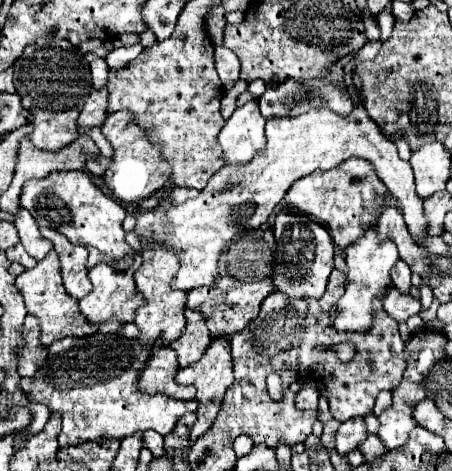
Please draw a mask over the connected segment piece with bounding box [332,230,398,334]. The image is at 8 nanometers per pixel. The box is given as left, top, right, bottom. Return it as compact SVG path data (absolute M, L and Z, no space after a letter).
M374 230L366 232L356 244L348 246L346 250L346 264L348 264L348 274L346 274L346 292L336 304L336 312L332 318L332 324L338 332L358 332L358 334L368 334L372 328L372 302L376 298L384 298L386 292L390 290L390 270L394 268L398 260L398 250L392 240L380 242L378 234Z

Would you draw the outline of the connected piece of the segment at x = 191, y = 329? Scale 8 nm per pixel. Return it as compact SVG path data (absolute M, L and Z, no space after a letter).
M186 310L184 316L186 316L186 328L184 328L182 336L170 344L170 348L176 350L176 354L178 354L180 368L186 368L186 366L198 362L212 340L208 336L204 316L200 316L198 310Z

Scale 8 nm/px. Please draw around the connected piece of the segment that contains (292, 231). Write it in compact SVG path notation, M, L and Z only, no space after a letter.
M278 214L274 222L276 238L276 266L272 274L272 286L276 292L288 298L320 298L326 290L330 272L334 270L334 244L328 230L300 214Z

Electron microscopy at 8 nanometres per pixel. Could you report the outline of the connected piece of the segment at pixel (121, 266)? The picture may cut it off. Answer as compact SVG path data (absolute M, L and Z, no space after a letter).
M82 170L52 172L44 180L30 180L22 188L20 206L26 208L40 226L48 226L64 234L72 244L80 244L88 250L88 270L104 262L116 270L128 270L134 264L134 248L126 242L122 220L126 210L102 190L98 190L88 174Z

